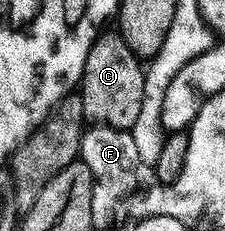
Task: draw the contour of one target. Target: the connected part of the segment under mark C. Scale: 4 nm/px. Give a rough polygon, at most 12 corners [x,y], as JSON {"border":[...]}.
{"border":[[118,32],[101,33],[78,93],[89,123],[131,130],[145,67]]}

